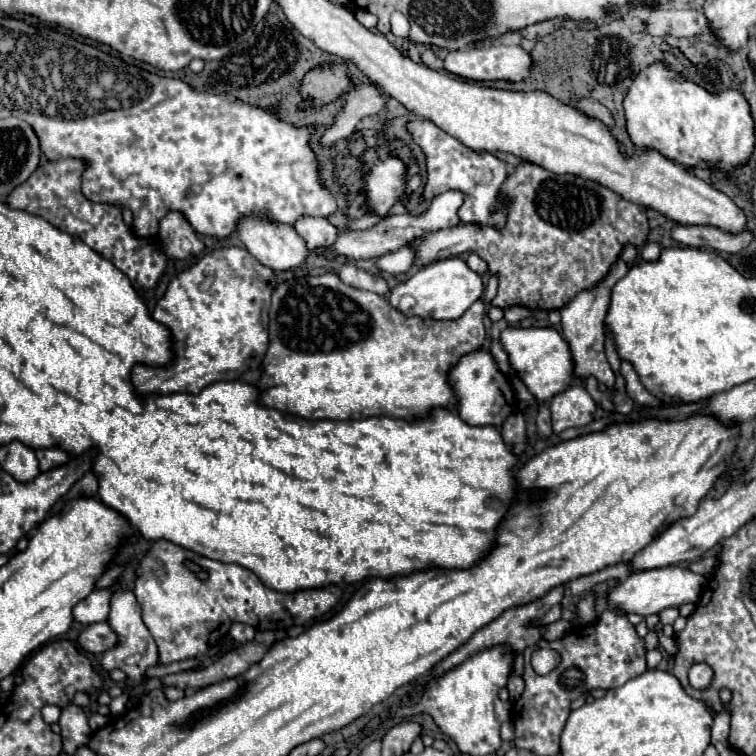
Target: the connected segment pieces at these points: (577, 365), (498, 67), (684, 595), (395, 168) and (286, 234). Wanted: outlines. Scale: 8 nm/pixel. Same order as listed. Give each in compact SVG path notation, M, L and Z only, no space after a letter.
M618 259L612 265L612 271L598 283L596 289L582 291L580 295L576 295L576 299L572 299L568 305L564 305L560 309L560 315L562 315L562 333L564 333L564 339L570 345L570 351L572 351L574 377L576 379L596 377L610 391L614 391L616 375L614 375L614 371L612 371L612 367L610 367L610 363L606 359L606 353L604 353L604 319L606 319L608 305L610 305L610 289L626 273L628 273L628 265L622 259Z
M490 45L488 49L472 47L468 51L450 51L444 57L446 71L464 79L474 79L474 81L496 81L496 79L522 81L524 77L528 77L530 65L532 65L532 59L520 45Z
M670 565L662 569L650 569L650 571L638 571L628 575L624 583L618 583L610 593L608 601L612 609L620 609L624 613L638 613L642 617L660 613L668 607L682 607L686 603L696 603L702 597L702 589L706 585L706 577L690 571L682 565Z
M386 147L370 149L362 155L364 163L364 191L368 207L386 217L388 209L400 199L404 191L406 165L392 157Z
M252 217L252 219L240 219L238 223L238 237L246 245L246 249L264 265L274 271L288 271L302 267L310 251L306 247L306 241L294 231L294 227L284 227L282 223L276 223L268 217Z

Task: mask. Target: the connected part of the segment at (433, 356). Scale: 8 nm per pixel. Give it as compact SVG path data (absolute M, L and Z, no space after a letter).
M336 273L300 277L280 283L270 305L270 347L262 363L262 403L304 419L366 419L386 415L394 419L422 419L432 409L456 409L458 399L448 373L460 357L486 347L482 325L484 303L476 301L454 321L434 321L422 317L402 317L390 303L364 289L354 289L340 281Z

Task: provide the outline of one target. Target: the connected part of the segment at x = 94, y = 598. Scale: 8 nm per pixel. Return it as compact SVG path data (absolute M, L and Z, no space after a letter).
M110 589L92 591L84 601L80 601L72 609L74 621L78 621L82 625L92 625L92 623L98 623L98 621L106 621L108 619L110 597L112 597Z

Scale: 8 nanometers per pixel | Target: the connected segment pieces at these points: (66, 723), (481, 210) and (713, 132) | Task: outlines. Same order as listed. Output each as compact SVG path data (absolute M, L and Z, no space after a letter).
M68 703L66 707L62 707L62 715L58 721L60 729L62 729L62 745L64 751L68 755L72 755L80 745L86 745L90 741L90 725L88 725L88 717L84 713L82 707Z
M416 117L406 123L406 129L412 135L414 143L418 143L426 155L428 181L426 181L422 197L432 199L450 189L462 191L464 205L458 211L462 223L476 223L476 225L502 229L506 223L506 203L504 203L506 195L500 191L500 187L508 177L508 165L502 159L494 157L492 153L478 153L464 147L458 139L450 137L428 119Z
M658 61L634 77L624 97L624 111L628 135L638 149L652 147L688 167L732 171L746 163L754 151L754 121L742 91L710 93Z

